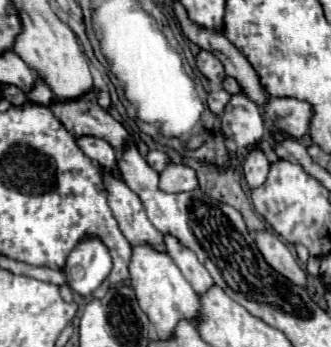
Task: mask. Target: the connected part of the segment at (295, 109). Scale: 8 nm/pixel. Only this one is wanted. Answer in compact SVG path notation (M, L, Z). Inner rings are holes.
M271 97L263 107L267 119L281 131L289 133L295 139L301 139L309 131L313 109L307 101L299 99L279 99Z

